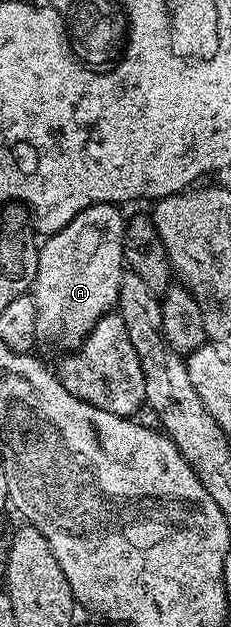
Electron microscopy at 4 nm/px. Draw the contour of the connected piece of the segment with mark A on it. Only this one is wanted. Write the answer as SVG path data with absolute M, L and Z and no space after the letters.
M112 202L87 207L67 228L48 235L37 251L37 274L33 278L31 293L35 300L35 332L37 342L50 342L60 352L72 352L84 342L95 324L104 314L116 307L117 293L121 287L121 276L125 266L125 223L122 207Z

